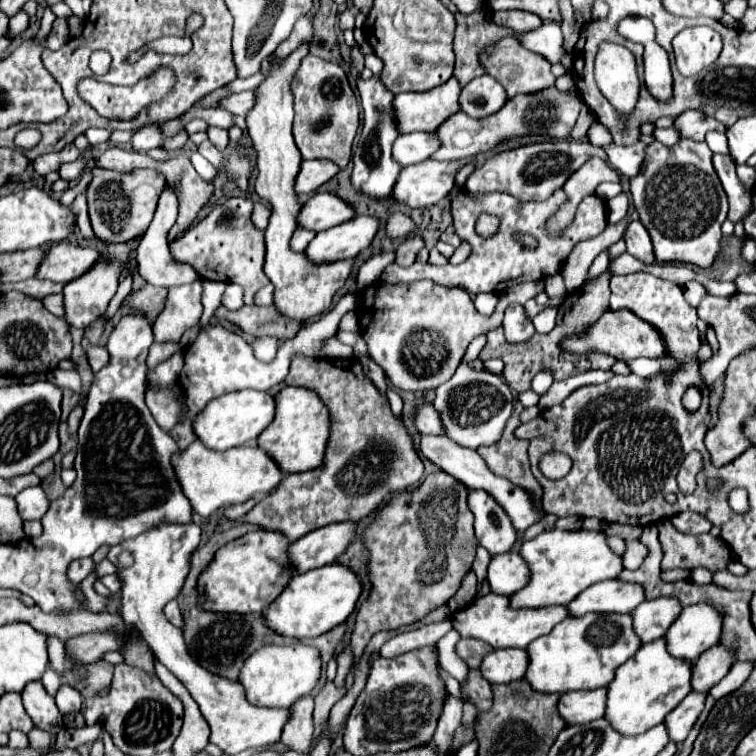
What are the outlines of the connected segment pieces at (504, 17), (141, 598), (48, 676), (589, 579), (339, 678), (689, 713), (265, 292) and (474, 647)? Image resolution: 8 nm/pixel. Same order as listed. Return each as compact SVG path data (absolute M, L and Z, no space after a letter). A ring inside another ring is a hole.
M509 10L509 12L493 12L493 22L507 26L519 34L535 30L543 24L543 20L537 14L529 14L529 12L521 12L521 10Z
M193 522L185 526L161 524L157 530L139 534L133 538L133 542L119 544L119 552L127 550L131 554L131 564L119 564L119 574L123 578L119 616L127 626L139 630L141 638L147 642L155 658L183 682L193 700L199 704L199 710L211 728L209 742L219 746L225 754L239 754L249 748L277 742L291 712L289 708L257 708L245 700L239 682L229 682L227 678L207 674L207 670L197 666L197 662L193 662L189 656L181 630L169 624L163 616L165 602L173 600L183 586L183 580L189 572L189 558L199 546L199 536L201 528Z
M48 669L42 677L42 684L47 692L55 697L57 690L62 684L62 677L52 669Z
M547 530L533 540L523 542L519 554L527 562L531 574L527 586L509 596L511 608L545 608L569 604L585 588L601 580L615 578L623 570L621 558L611 552L603 532Z
M345 646L345 648L341 650L341 654L339 654L339 658L337 658L337 676L335 676L335 680L333 680L335 686L345 688L345 676L347 676L347 672L349 672L351 664L353 664L353 650L351 650L351 646Z
M691 692L683 698L683 702L671 710L667 716L665 716L665 728L667 728L667 734L671 738L671 742L683 742L691 730L691 726L695 724L697 716L701 714L703 710L703 702L705 702L705 696L703 694L697 694L697 692Z
M267 284L255 294L255 304L257 306L271 306L273 304L273 286Z
M465 638L465 640L459 640L459 644L457 644L457 654L459 654L459 658L463 658L465 660L465 664L469 666L469 668L479 668L479 664L481 664L481 658L489 652L489 650L493 650L491 646L485 646L483 642L477 642L477 640L469 640L469 638Z

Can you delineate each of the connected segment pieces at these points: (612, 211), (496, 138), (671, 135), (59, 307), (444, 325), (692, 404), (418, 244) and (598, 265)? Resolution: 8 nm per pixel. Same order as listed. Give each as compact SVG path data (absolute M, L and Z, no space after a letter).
M619 194L611 200L607 200L607 210L609 210L609 222L619 222L627 210L629 210L629 200L625 194Z
M549 88L549 90L543 90L541 94L521 94L513 100L507 100L497 114L491 114L489 118L483 118L483 120L475 120L475 118L469 118L467 114L457 112L435 130L435 136L441 142L441 146L431 156L431 160L449 162L449 160L475 156L479 152L487 152L495 148L495 144L499 144L505 138L523 136L523 134L545 134L551 138L567 138L579 116L581 106L583 102L577 92L563 94L555 88Z
M669 126L669 128L665 128L665 130L655 128L655 130L653 130L653 138L655 138L657 142L665 144L665 146L673 146L675 142L679 142L679 138L677 138L677 130L673 130L673 126Z
M51 294L43 298L43 304L49 312L53 312L55 316L65 316L65 304L63 304L63 294Z
M421 280L421 282L409 282L409 284L385 284L375 282L367 288L363 288L357 294L357 314L359 314L359 328L363 334L363 340L367 342L369 356L383 368L387 380L405 392L417 392L417 390L433 390L447 382L457 364L461 362L469 342L477 336L483 336L495 328L501 326L503 312L509 304L525 304L525 298L535 298L539 292L545 290L543 282L525 282L511 286L499 296L499 304L491 316L483 316L473 306L473 300L469 294L457 286L443 286L433 280Z
M689 388L689 390L685 392L685 396L683 396L683 404L685 404L685 408L687 408L687 410L695 410L699 402L701 402L701 394L699 394L699 390L697 390L697 388Z
M419 236L407 238L399 248L397 248L397 258L395 262L401 266L411 266L417 258L417 252L423 248L423 240Z
M603 250L603 252L593 260L593 264L591 264L591 268L589 268L587 276L585 276L585 282L591 280L591 278L595 278L601 270L605 270L605 268L607 268L607 260L609 260L609 258L607 258L607 254L605 254L605 250Z

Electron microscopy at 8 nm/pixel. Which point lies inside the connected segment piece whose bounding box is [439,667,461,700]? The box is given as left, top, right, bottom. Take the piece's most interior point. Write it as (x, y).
(452, 685)

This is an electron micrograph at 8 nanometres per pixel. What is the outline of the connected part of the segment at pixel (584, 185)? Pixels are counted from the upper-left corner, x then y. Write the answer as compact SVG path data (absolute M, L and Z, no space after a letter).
M593 156L575 174L569 176L563 190L567 192L567 198L571 202L579 204L581 198L585 198L587 194L593 194L601 182L619 182L619 174L609 164L605 164L601 158Z

